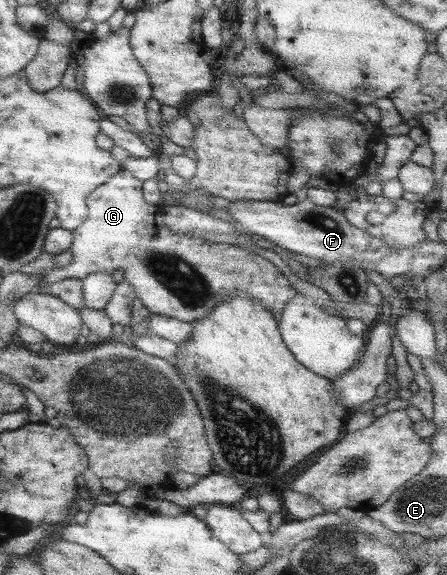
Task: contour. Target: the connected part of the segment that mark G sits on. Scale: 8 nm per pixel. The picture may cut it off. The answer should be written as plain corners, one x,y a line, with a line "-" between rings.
121,169
113,174
113,176
110,176
103,184
93,188
93,190
85,197
85,219
83,222
81,222
79,227
76,227
73,229
73,231
71,231
72,241
68,247
68,249
71,251
71,258
69,259
69,262
64,267
54,268
53,270
43,274
43,277
36,282
32,290
37,290
37,286
45,285
45,283
59,282
65,278
82,279
84,276
91,273
104,272
111,274
113,270
121,270
123,278
131,285
135,298
139,298
141,304
143,304
143,306
145,306
145,308
152,315
167,316
181,322
192,323
195,320
201,320
204,316
208,316
208,314
214,310
217,304
219,304
222,300
227,300
232,294
244,292
246,296
256,300
261,306
264,306
271,313
271,316
273,316
273,320
277,321
285,304
287,304
289,300
293,298
293,295
296,294
296,290
291,286
290,281
283,276
283,273
279,272
279,270
274,267
271,262
263,259
259,255
255,255
255,253
245,250
245,248
235,248
235,245
230,245
227,243
212,244
206,241
197,240
195,237
175,235
171,233
171,231
169,231
169,229
167,229
163,223
163,209
157,205
149,205
143,200
143,196
141,195
141,183
142,182
140,180
133,178
133,175
130,172

